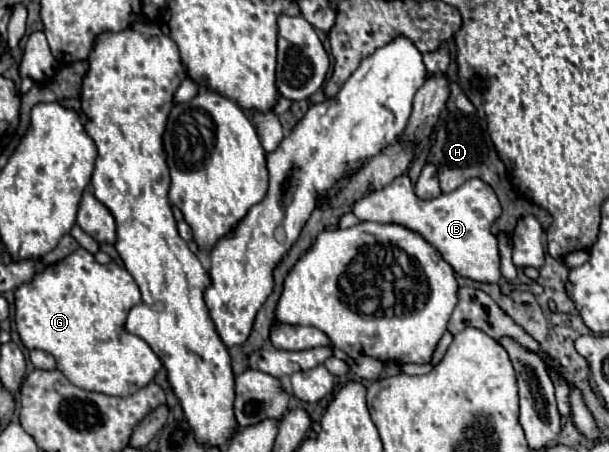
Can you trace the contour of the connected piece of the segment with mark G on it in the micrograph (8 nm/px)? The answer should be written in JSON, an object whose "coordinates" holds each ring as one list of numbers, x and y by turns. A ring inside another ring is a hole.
{"coordinates":[[78,247,72,255,44,267,30,283,22,283,16,289,16,327,28,349,40,349,54,355,58,371,62,371,72,385,106,395,132,395,146,387,162,367,160,357,144,339,124,333,124,317,140,301,140,289,124,267,116,263,100,265,92,253]]}

